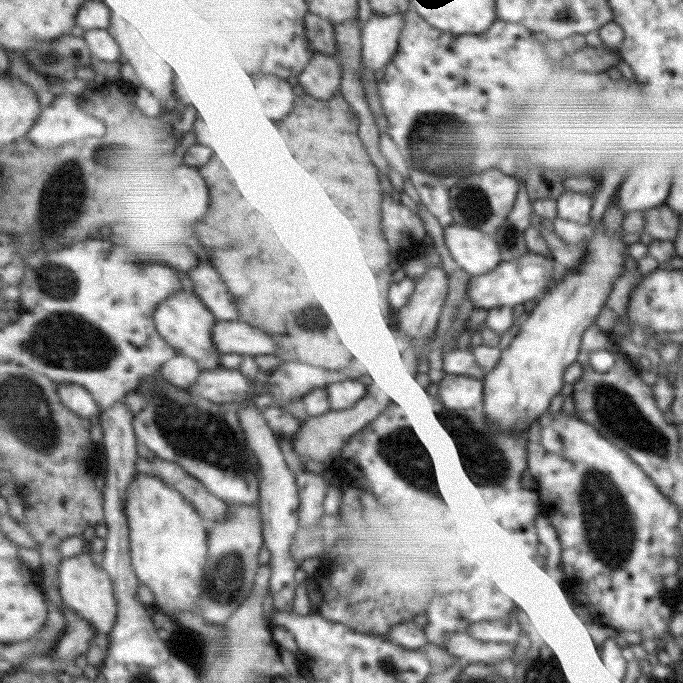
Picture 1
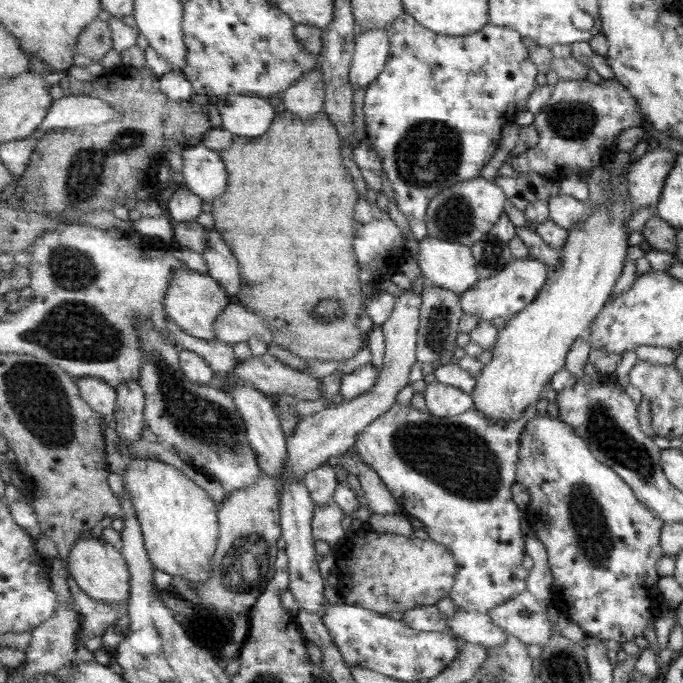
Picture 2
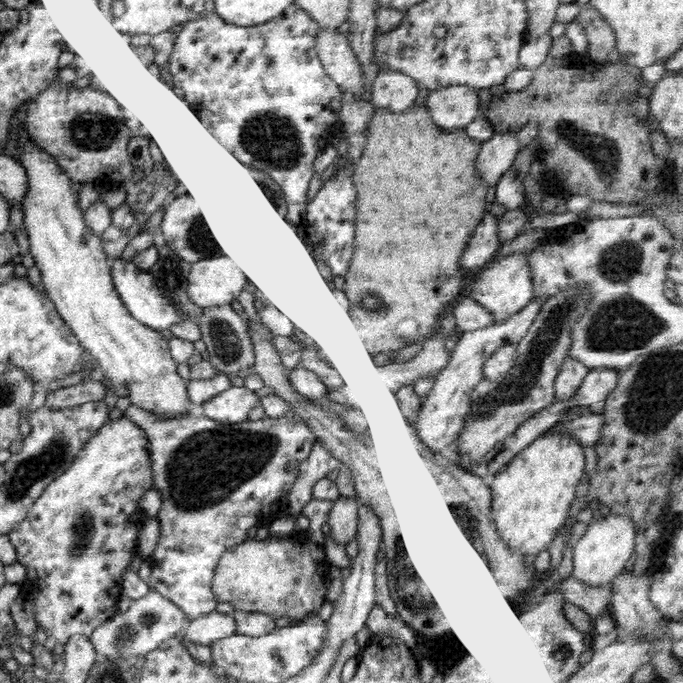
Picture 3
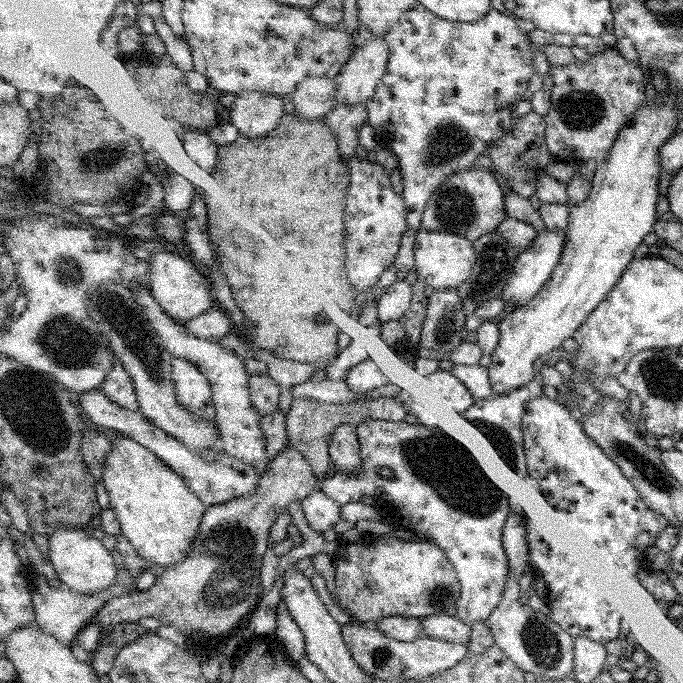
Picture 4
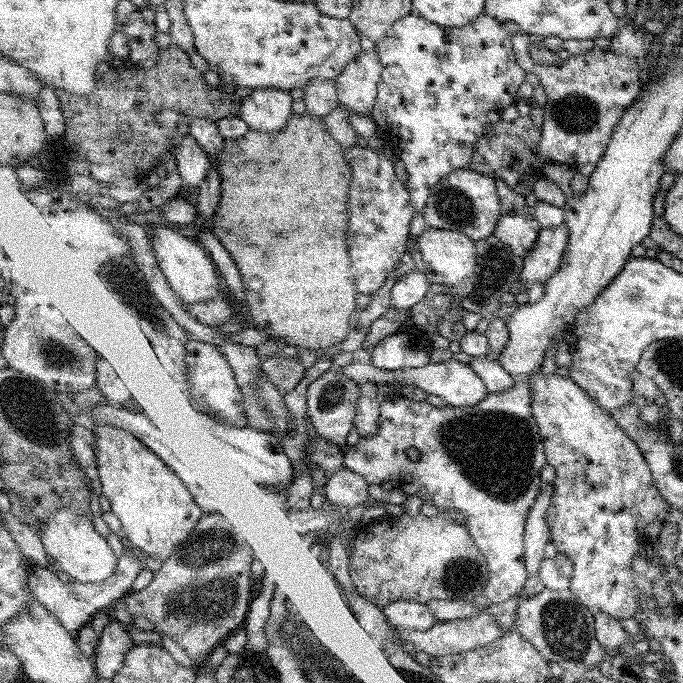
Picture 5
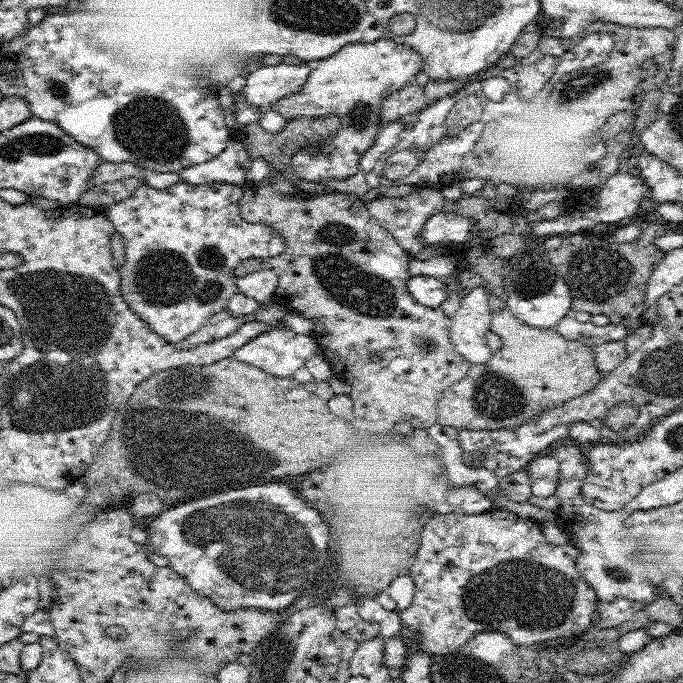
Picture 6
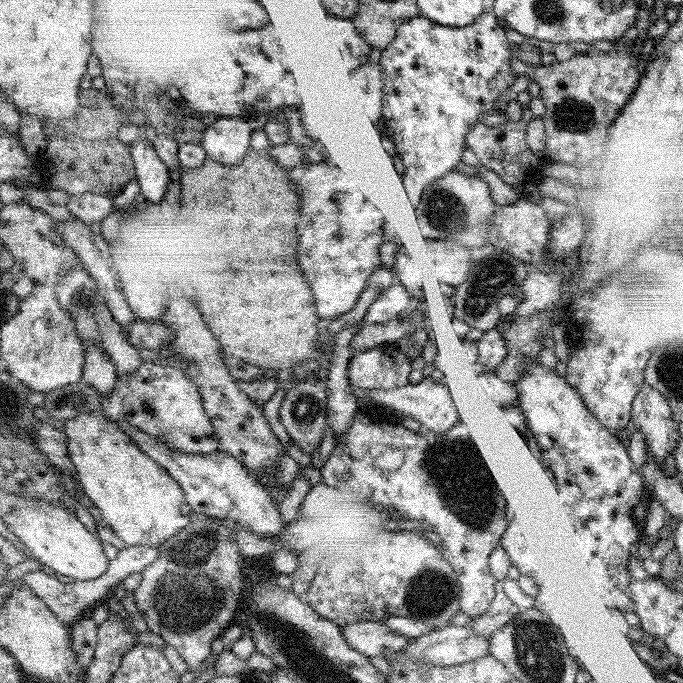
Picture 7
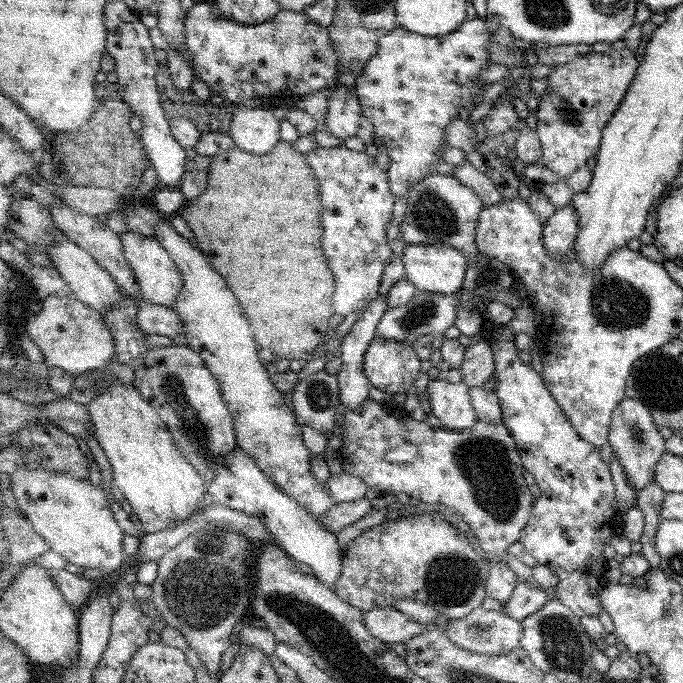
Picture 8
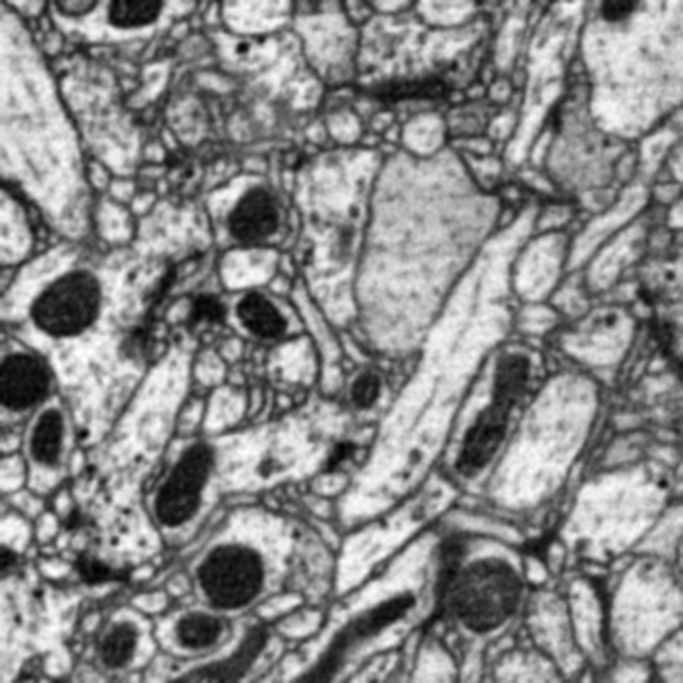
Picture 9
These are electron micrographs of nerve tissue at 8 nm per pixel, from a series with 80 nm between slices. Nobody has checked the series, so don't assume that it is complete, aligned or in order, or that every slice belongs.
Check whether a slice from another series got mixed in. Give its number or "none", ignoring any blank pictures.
6

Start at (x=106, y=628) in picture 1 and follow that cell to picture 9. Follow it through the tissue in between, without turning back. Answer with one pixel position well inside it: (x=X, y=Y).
(x=611, y=510)

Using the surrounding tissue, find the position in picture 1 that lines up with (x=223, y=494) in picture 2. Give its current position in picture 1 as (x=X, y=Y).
(x=212, y=502)

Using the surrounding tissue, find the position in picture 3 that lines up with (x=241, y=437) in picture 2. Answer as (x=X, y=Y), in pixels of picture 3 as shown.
(x=460, y=425)

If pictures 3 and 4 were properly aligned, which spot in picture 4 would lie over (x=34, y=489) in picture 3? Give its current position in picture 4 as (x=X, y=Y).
(x=635, y=474)

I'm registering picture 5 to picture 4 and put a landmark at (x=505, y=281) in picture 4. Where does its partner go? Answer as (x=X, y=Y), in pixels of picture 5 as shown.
(x=509, y=277)

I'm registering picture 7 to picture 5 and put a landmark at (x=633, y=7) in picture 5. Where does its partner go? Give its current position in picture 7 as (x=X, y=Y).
(x=630, y=10)

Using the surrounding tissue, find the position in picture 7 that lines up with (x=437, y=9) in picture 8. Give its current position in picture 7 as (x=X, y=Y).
(x=452, y=1)

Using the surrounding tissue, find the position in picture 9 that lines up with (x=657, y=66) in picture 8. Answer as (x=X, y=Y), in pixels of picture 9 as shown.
(x=25, y=66)

